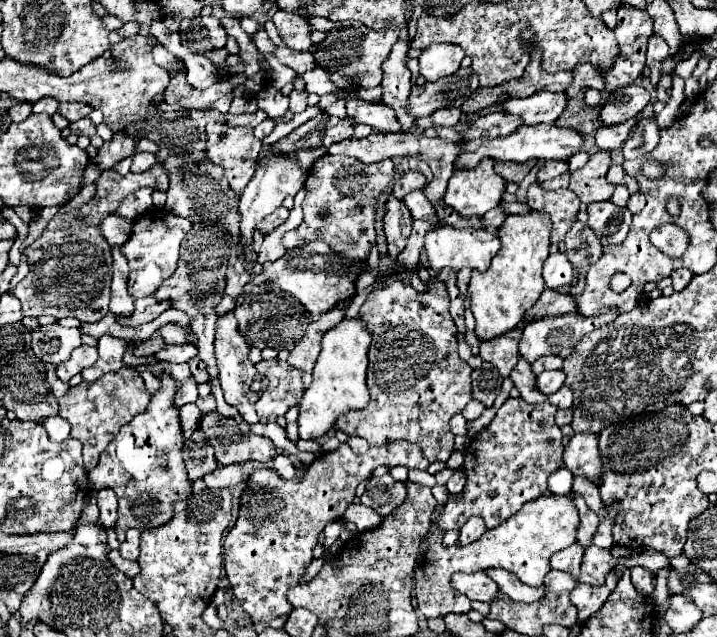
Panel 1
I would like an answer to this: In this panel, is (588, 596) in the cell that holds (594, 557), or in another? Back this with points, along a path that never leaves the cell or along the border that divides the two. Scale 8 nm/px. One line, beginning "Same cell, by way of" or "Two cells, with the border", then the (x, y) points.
Two cells, with the border (578, 584), (588, 586), (601, 586), (605, 582), (607, 575), (609, 573), (615, 572)

